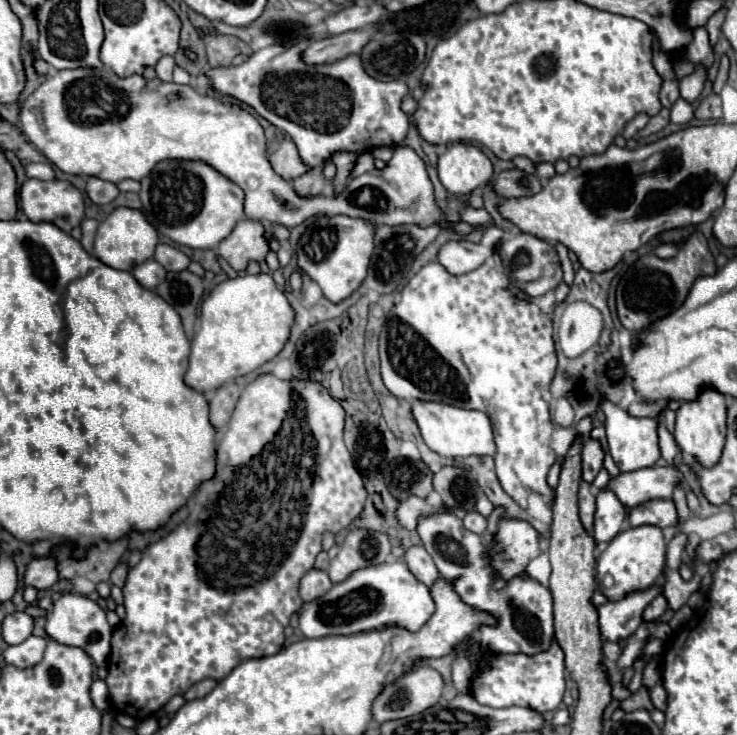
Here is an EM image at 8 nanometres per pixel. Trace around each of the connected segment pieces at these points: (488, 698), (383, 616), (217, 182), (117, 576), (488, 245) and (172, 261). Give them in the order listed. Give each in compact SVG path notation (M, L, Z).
M552 640L550 648L538 652L534 656L528 654L488 654L484 660L484 668L472 680L470 692L480 704L492 708L506 708L506 706L526 706L538 712L556 710L562 704L562 696L566 690L566 668L564 668L564 652Z
M396 560L390 564L378 564L374 568L362 568L362 572L354 572L350 580L332 586L326 596L304 604L304 610L300 612L300 630L306 638L350 636L384 628L418 632L430 620L434 608L430 588L416 580L404 560Z
M164 160L154 166L154 170L140 180L142 188L138 192L144 214L148 222L166 238L180 246L188 246L194 250L210 250L216 248L234 228L234 224L244 214L244 192L238 184L234 184L230 178L222 176L218 170L214 170L210 164L200 160Z
M120 564L120 566L116 566L116 568L114 568L114 572L112 572L112 576L110 576L110 584L118 586L118 588L124 588L126 574L128 574L128 568L126 568L126 564Z
M488 226L484 230L484 236L480 240L480 244L474 244L474 242L468 242L468 240L452 240L452 242L446 242L440 252L438 252L438 262L454 276L458 274L466 274L466 272L472 272L476 270L478 266L482 266L496 242L502 238L502 228L496 228L496 226Z
M158 244L156 246L154 260L160 262L170 272L180 272L180 270L188 268L188 264L190 264L190 260L188 260L188 256L184 252L180 252L178 248L168 246L168 244Z

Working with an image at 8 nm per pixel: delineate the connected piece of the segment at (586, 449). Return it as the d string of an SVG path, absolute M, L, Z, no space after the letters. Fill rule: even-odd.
M586 438L582 442L580 458L582 458L582 480L590 484L604 466L604 448L602 448L602 444L594 438Z

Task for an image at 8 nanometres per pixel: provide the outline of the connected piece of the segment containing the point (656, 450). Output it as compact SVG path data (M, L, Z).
M604 400L602 412L606 414L606 438L608 438L608 450L620 468L620 472L634 472L640 468L654 466L660 458L660 446L658 446L658 422L654 418L636 418L630 416L626 410L618 408L616 404Z

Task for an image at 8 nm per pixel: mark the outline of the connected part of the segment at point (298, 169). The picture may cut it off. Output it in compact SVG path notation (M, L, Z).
M282 140L276 148L276 152L272 152L268 160L270 160L274 172L280 174L284 180L294 180L310 170L310 166L302 162L292 140Z

